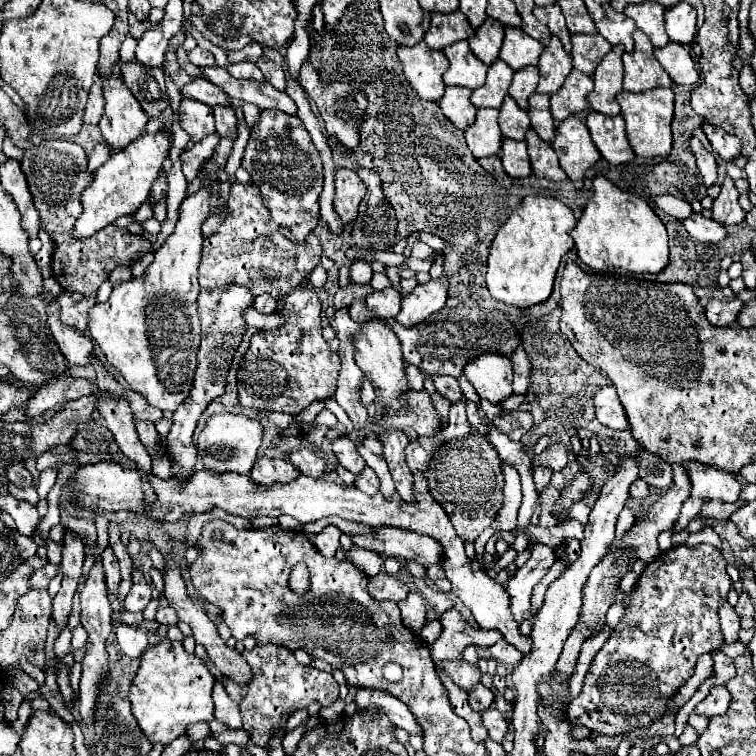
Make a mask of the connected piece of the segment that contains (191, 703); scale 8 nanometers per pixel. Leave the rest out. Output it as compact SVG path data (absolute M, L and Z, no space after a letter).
M163 639L149 647L141 657L141 667L133 679L129 697L133 703L133 715L151 743L169 745L173 739L185 735L187 725L213 719L213 685L215 677L203 659L195 653L187 653L181 641Z

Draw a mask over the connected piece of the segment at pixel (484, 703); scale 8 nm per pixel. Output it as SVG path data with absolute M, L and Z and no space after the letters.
M481 681L477 683L477 687L473 687L471 691L467 691L467 701L469 701L471 709L475 709L477 713L481 713L481 711L485 711L487 707L491 707L493 697L495 697L493 691L487 689Z

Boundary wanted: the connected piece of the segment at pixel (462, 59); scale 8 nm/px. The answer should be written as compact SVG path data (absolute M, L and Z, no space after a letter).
M457 41L443 49L445 57L449 59L449 69L443 75L445 85L461 85L467 89L477 89L485 83L487 65L483 65L469 49L467 41Z

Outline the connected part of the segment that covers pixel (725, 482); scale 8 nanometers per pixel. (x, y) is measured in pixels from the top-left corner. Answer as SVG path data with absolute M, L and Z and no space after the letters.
M685 463L689 481L691 481L691 497L699 499L719 499L725 503L735 503L739 499L741 485L735 475L725 471L717 471L713 467L705 467L703 463Z

